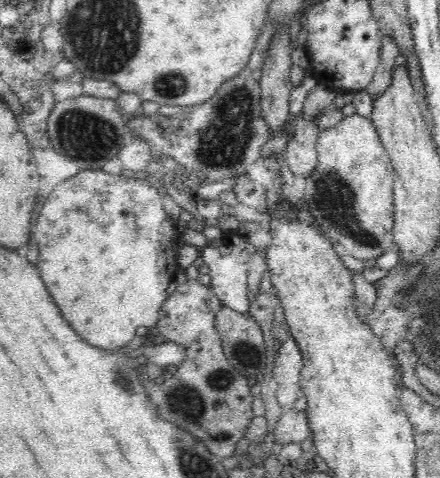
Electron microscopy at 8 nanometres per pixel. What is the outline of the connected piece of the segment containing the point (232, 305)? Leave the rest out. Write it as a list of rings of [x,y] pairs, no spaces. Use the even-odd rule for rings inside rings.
[[[225,232],[221,238],[212,244],[200,248],[200,255],[210,269],[210,290],[222,306],[226,306],[240,314],[248,314],[251,302],[248,300],[248,260],[250,254],[246,252],[250,242],[238,232]]]

